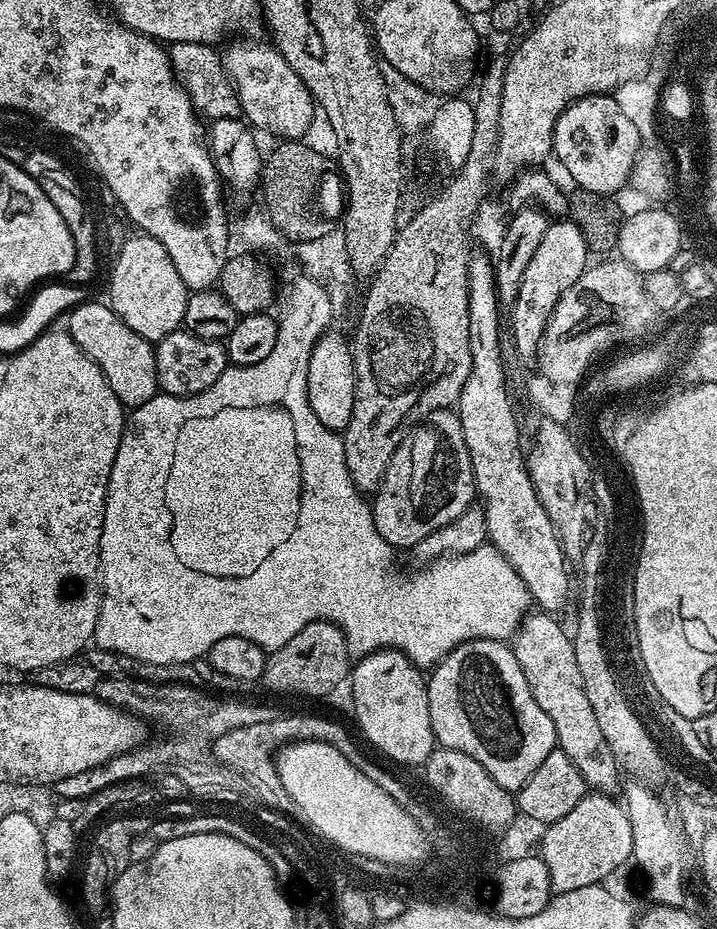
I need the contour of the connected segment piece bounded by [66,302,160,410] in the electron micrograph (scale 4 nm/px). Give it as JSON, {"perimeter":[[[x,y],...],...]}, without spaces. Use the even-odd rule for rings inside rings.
{"perimeter":[[[85,302],[76,305],[67,313],[66,331],[74,338],[76,345],[88,355],[106,374],[110,390],[120,399],[125,409],[131,410],[150,402],[158,394],[160,383],[156,377],[156,349],[153,341],[142,338],[107,303],[91,304]]]}

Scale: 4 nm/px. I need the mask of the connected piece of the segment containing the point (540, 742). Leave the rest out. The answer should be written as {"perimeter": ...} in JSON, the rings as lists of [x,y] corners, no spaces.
{"perimeter":[[[468,640],[435,665],[430,675],[426,687],[430,702],[430,726],[436,735],[436,744],[470,754],[470,758],[483,766],[490,778],[494,778],[494,782],[498,782],[498,786],[507,792],[519,792],[530,774],[542,766],[546,754],[557,751],[554,722],[550,722],[550,714],[534,702],[534,694],[530,694],[530,686],[526,686],[526,674],[522,674],[518,658],[505,641]]]}

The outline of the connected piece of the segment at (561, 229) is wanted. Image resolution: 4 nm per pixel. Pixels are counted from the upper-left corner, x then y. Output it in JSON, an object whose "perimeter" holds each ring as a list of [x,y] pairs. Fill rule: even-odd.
{"perimeter":[[[560,218],[549,223],[548,229],[538,245],[538,250],[530,259],[526,272],[522,275],[521,289],[513,308],[513,322],[510,327],[512,340],[516,343],[516,352],[520,356],[535,357],[536,345],[539,344],[548,316],[566,290],[589,267],[590,253],[583,241],[582,230],[571,219]]]}

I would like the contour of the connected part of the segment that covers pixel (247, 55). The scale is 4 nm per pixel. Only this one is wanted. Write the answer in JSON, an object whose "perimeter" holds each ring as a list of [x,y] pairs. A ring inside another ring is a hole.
{"perimeter":[[[240,38],[237,44],[232,44],[228,49],[222,52],[222,63],[224,74],[231,83],[234,93],[235,103],[240,103],[243,119],[247,121],[253,129],[261,128],[264,132],[269,132],[272,136],[280,136],[284,140],[299,140],[305,134],[304,131],[312,124],[312,108],[314,109],[314,101],[312,92],[298,78],[298,74],[294,74],[294,70],[290,70],[290,66],[282,54],[276,51],[271,43],[255,44],[254,41],[248,40],[252,38]]]}

